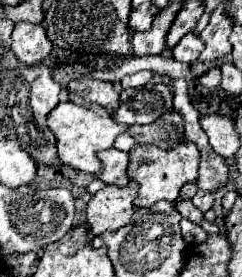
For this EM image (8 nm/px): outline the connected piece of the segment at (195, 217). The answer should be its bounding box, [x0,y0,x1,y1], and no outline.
[174,197,204,223]

